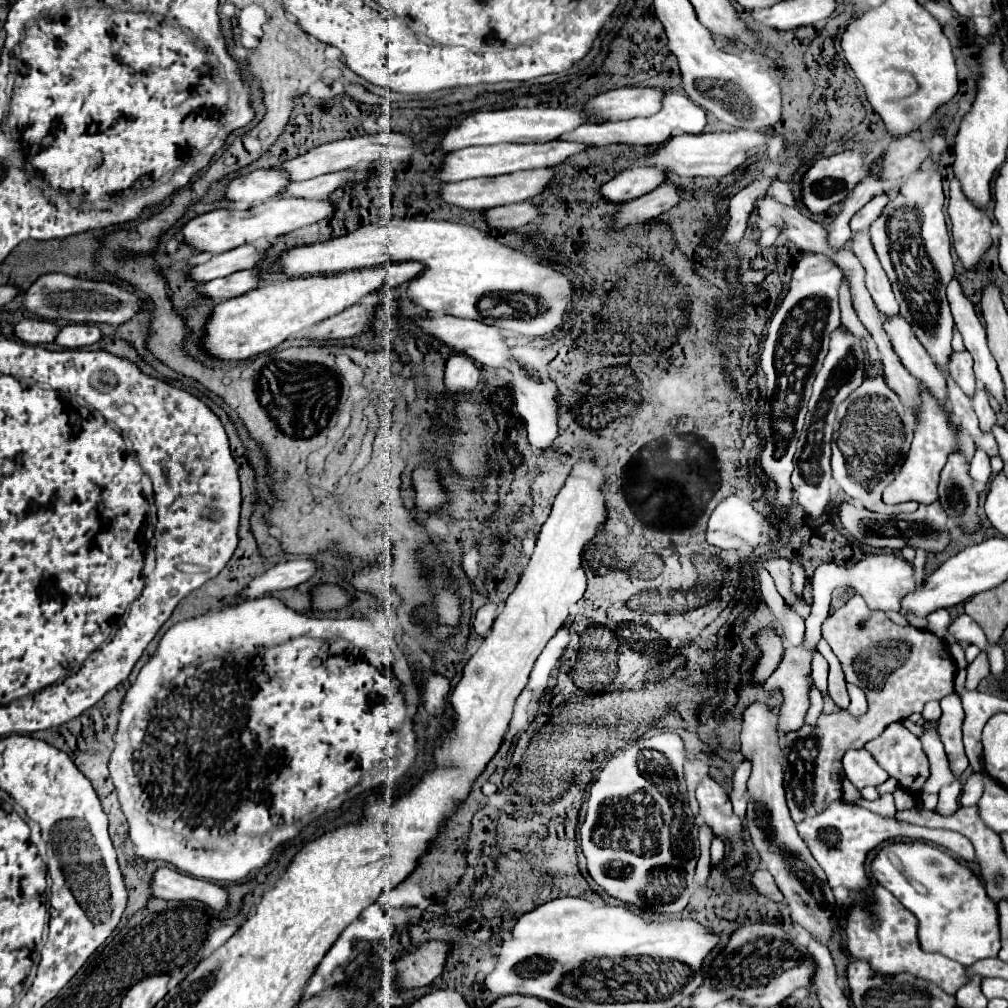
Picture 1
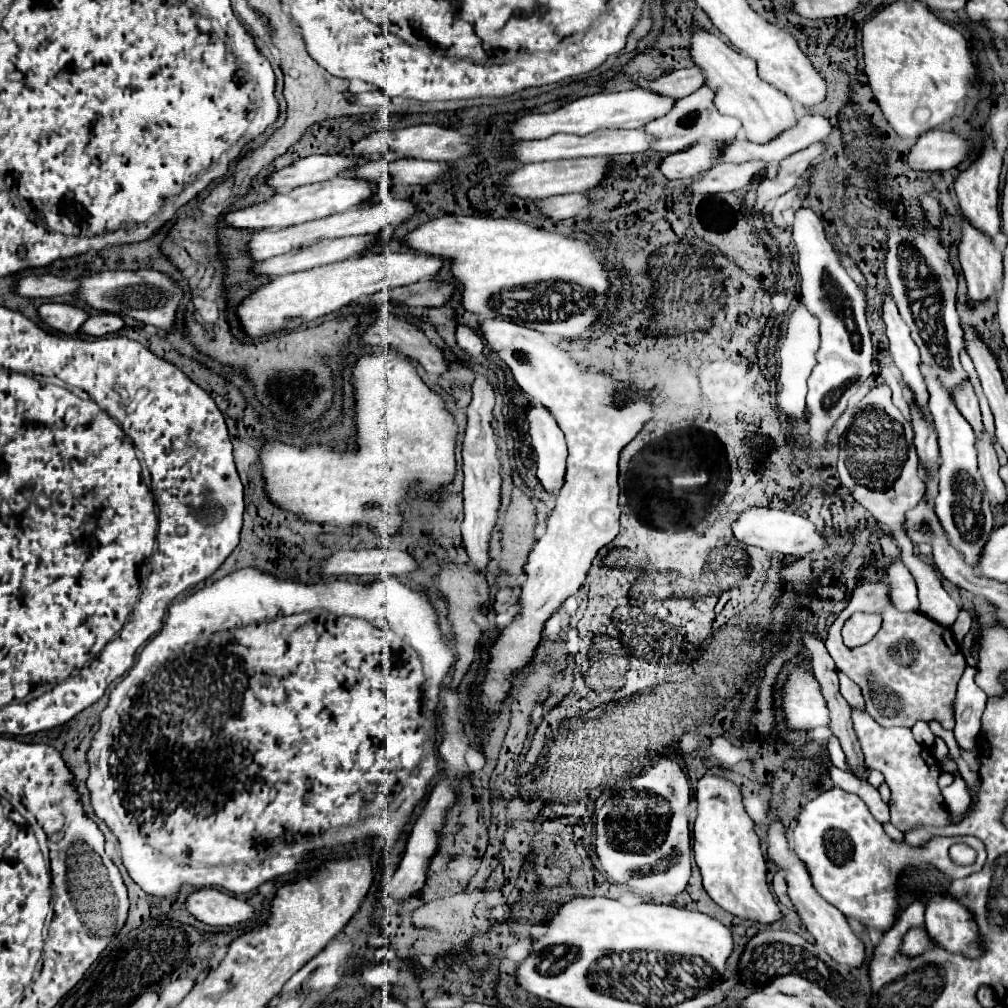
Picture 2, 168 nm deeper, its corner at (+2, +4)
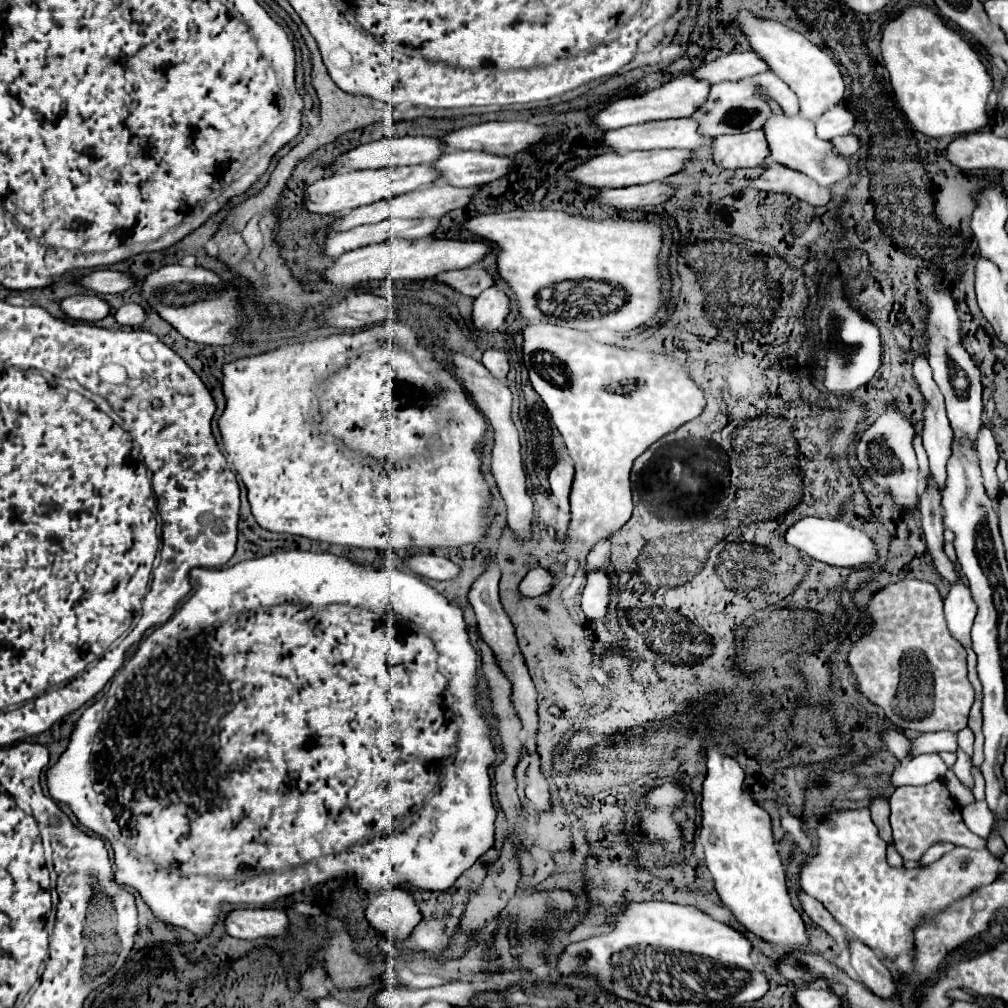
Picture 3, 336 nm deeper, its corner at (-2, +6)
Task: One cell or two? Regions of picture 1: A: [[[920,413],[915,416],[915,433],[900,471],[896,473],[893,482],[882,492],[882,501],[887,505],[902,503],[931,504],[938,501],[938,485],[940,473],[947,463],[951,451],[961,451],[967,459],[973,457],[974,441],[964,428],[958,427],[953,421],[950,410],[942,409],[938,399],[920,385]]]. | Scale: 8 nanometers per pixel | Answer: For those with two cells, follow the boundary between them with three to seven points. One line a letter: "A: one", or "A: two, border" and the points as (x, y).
A: one

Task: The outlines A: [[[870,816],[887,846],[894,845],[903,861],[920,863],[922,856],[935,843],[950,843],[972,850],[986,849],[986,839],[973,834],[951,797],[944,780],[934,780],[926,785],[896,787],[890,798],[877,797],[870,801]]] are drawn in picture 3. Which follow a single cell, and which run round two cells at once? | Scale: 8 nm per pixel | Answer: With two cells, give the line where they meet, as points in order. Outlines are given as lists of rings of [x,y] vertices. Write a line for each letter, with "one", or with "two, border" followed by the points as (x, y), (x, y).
A: two, border (889, 798), (889, 824), (894, 844)

